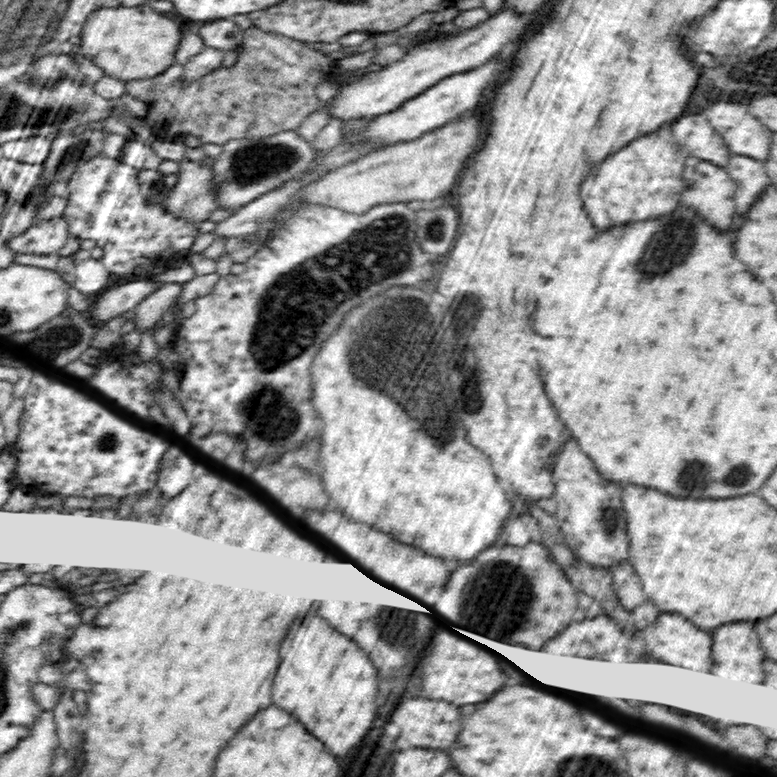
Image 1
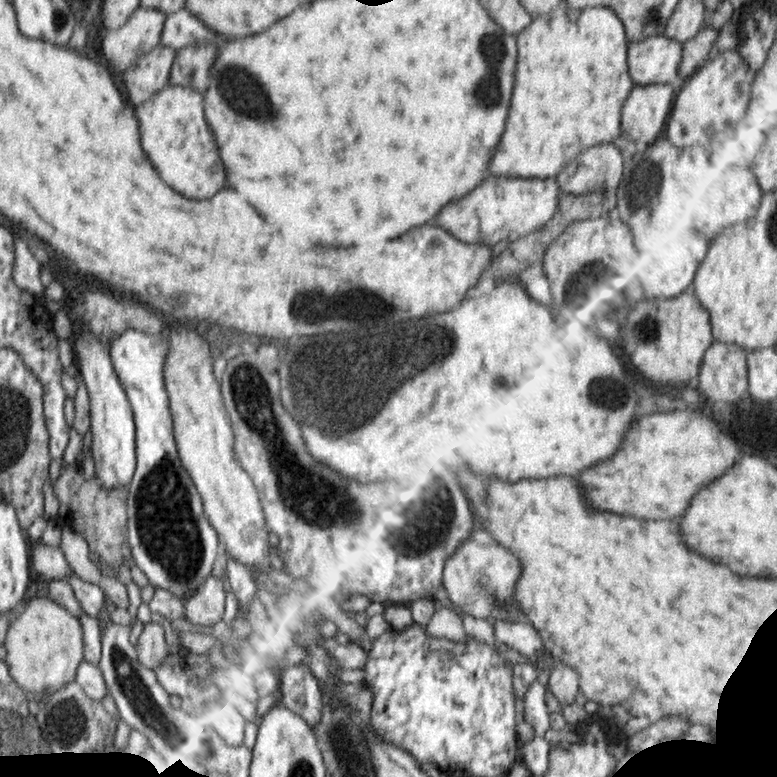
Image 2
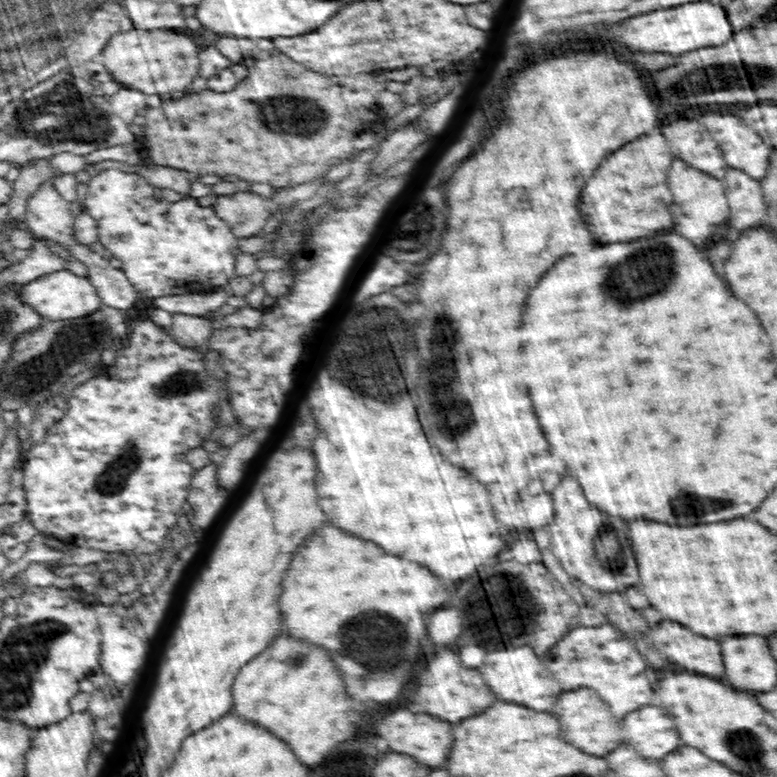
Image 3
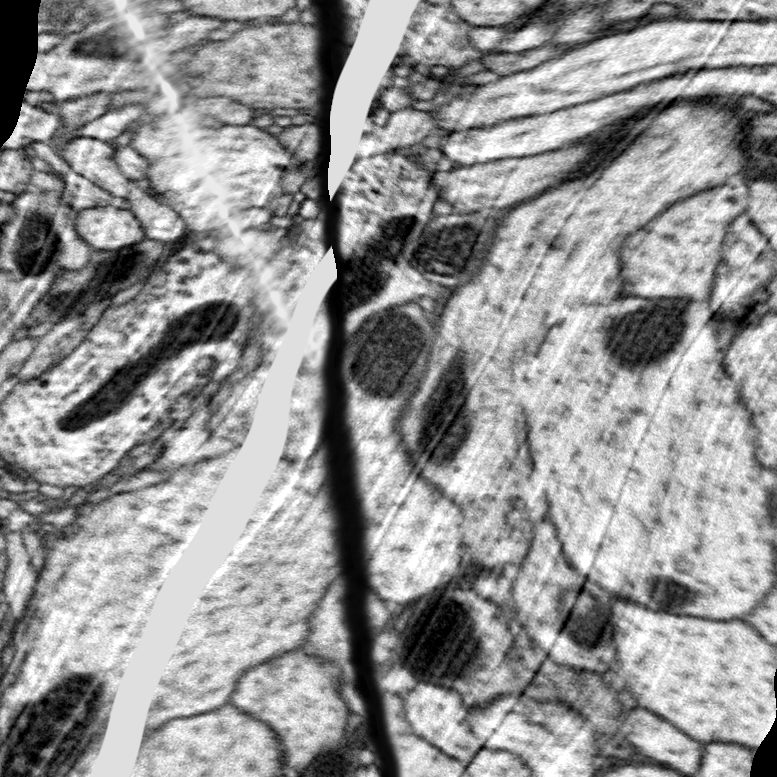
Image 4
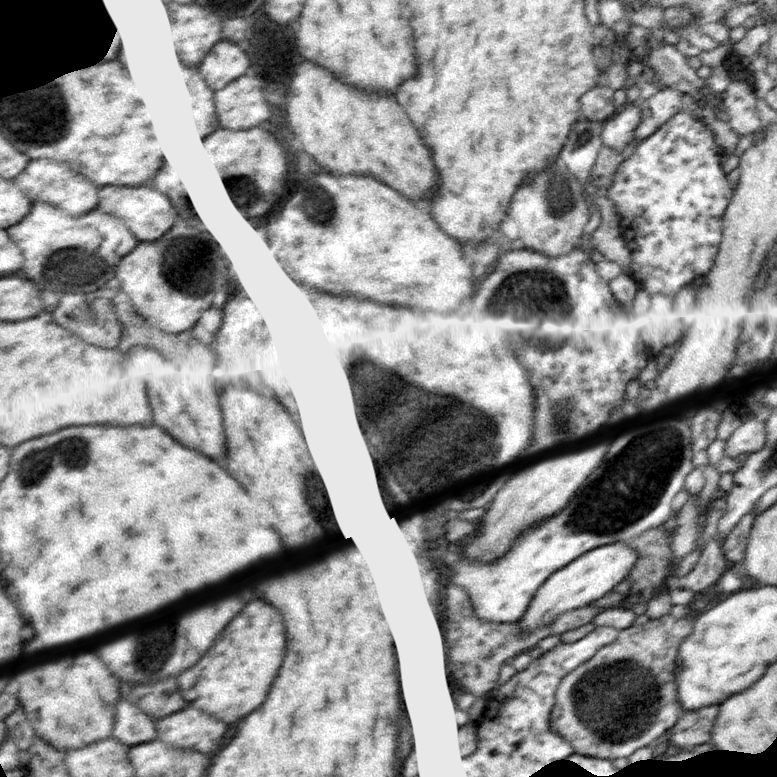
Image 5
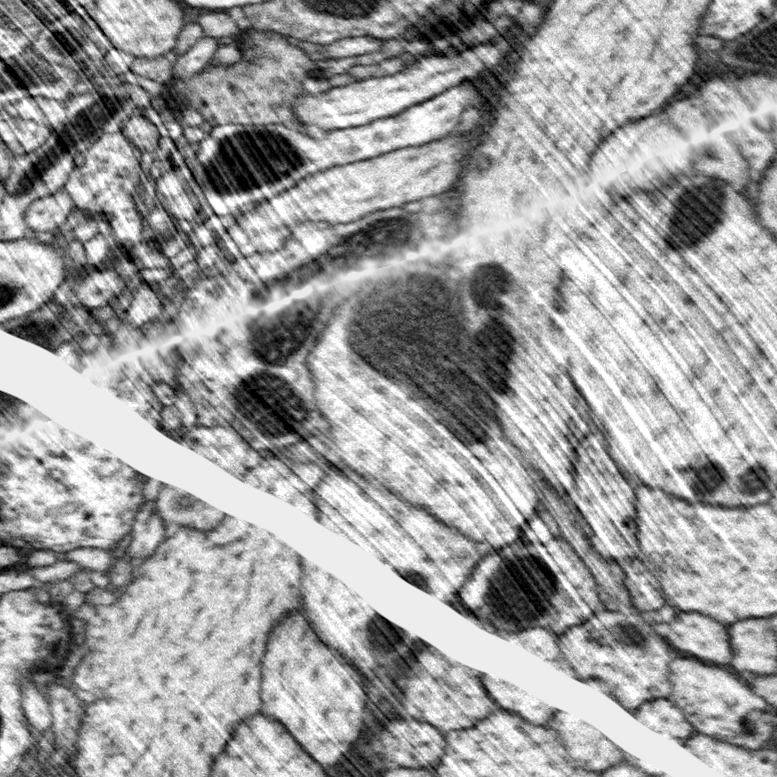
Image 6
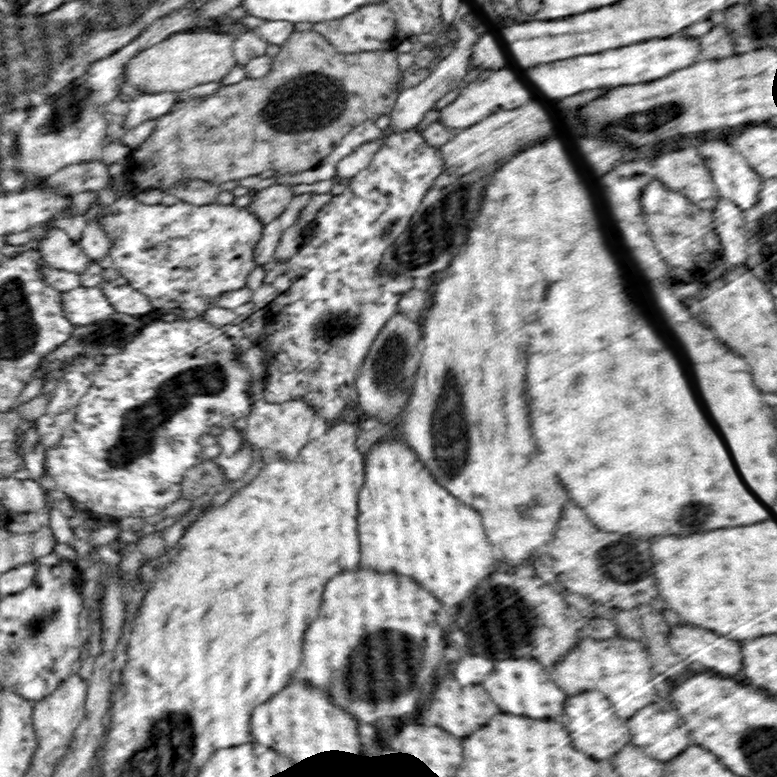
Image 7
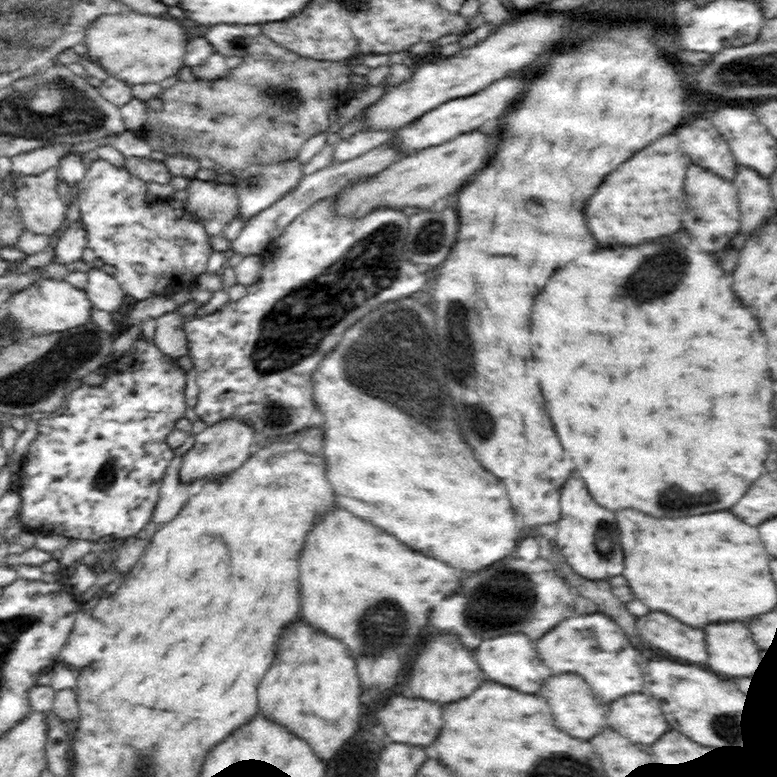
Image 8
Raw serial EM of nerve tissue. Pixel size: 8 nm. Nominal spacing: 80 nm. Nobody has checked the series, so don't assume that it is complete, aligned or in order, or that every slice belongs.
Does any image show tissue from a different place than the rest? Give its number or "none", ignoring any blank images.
none

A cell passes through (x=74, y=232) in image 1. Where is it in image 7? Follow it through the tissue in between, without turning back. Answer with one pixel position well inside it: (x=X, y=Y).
(x=185, y=259)

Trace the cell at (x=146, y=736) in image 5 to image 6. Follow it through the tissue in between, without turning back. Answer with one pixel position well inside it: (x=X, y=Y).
(x=758, y=146)

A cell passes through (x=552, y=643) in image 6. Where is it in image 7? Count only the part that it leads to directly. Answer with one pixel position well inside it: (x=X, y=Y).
(x=518, y=686)

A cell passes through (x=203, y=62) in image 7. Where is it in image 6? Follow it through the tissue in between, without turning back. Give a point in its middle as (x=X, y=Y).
(x=141, y=19)

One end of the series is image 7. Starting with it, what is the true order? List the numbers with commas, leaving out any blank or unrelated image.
7, 4, 3, 8, 1, 6, 2, 5

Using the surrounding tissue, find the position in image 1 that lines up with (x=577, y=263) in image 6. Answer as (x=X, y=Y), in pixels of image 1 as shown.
(x=552, y=288)

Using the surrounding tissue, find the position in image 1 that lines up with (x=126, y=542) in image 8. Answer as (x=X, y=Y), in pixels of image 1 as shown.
(x=138, y=505)

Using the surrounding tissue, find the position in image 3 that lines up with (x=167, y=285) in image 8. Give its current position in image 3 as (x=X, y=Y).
(x=179, y=284)

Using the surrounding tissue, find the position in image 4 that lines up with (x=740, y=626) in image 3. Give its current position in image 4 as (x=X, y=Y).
(x=725, y=726)

